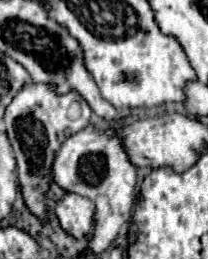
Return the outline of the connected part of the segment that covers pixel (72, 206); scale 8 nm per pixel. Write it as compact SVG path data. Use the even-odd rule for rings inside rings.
M66 193L54 207L60 227L76 239L90 233L94 223L94 203L82 195Z

